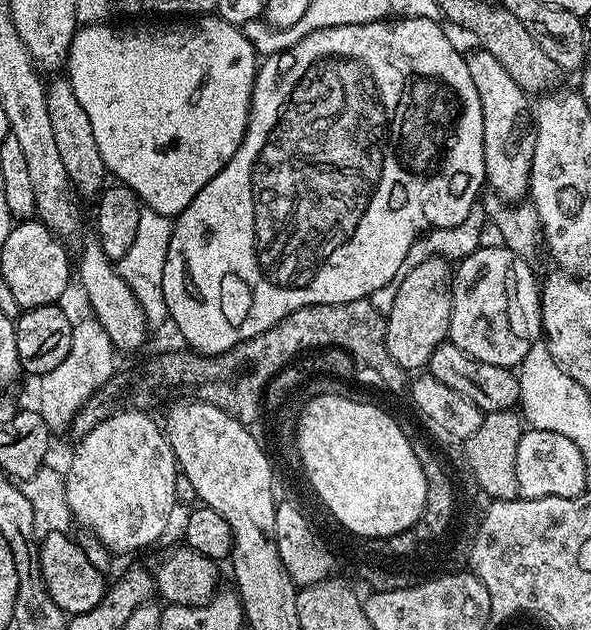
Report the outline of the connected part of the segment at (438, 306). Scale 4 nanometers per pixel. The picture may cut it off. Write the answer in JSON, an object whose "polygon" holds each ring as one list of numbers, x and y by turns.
{"polygon":[[431,258,411,269,398,279,396,299,391,310,385,314,387,331,385,344,389,356,405,372,419,372,426,367,433,352,448,341,451,319,451,287,449,285,449,262,446,258]]}

